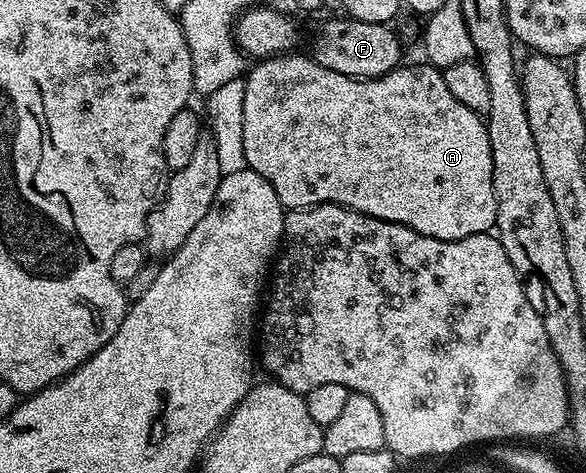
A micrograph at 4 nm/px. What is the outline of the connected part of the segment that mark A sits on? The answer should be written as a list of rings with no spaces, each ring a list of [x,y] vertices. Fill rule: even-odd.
[[[280,54],[260,59],[255,69],[246,73],[245,86],[245,162],[277,194],[284,209],[312,208],[318,204],[340,204],[352,208],[366,216],[372,216],[385,222],[397,222],[401,226],[409,226],[429,238],[438,240],[460,240],[473,234],[491,232],[496,227],[497,198],[493,190],[493,150],[489,146],[489,134],[484,117],[480,113],[469,110],[462,102],[457,102],[445,86],[445,78],[440,69],[430,63],[400,66],[387,72],[384,76],[376,76],[369,80],[361,80],[358,76],[337,74],[337,70],[329,70],[321,66],[310,55]]]

